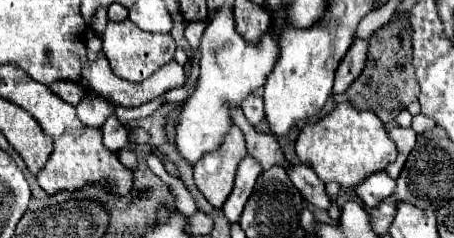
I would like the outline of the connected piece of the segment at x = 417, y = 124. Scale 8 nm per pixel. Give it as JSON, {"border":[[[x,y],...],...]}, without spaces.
{"border":[[[416,115],[416,117],[412,119],[412,129],[414,129],[418,135],[422,135],[422,133],[434,129],[434,127],[436,127],[436,123],[434,123],[432,119],[424,117],[424,115]]]}

